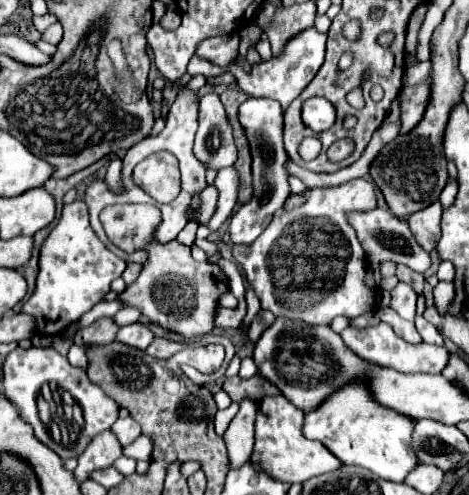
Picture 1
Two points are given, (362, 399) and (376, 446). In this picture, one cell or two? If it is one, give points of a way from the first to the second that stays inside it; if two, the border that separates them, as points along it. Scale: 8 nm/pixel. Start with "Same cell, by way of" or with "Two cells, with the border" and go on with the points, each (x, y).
Same cell, by way of (378, 418)

